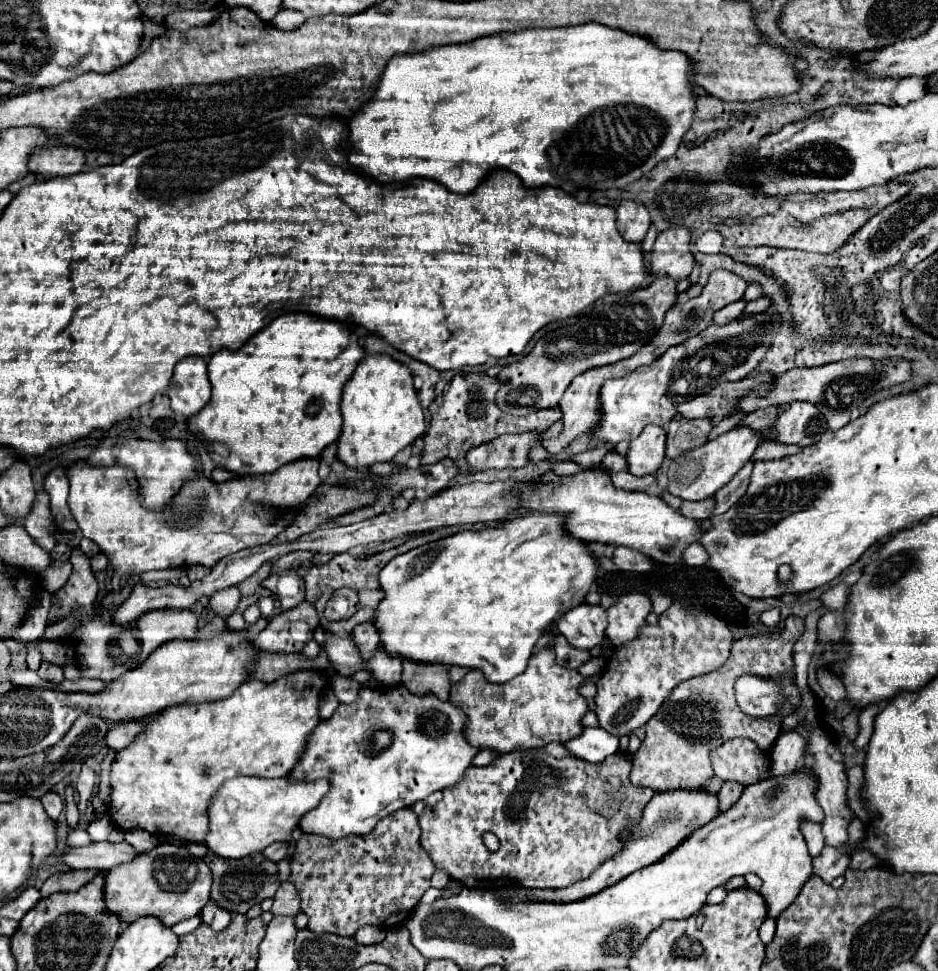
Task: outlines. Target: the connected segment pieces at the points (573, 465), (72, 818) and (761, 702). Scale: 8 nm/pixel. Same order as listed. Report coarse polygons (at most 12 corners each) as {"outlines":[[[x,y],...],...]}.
{"outlines":[[[570,459],[558,461],[550,473],[572,477],[584,471],[580,463]],[[66,787],[66,819],[70,831],[78,827],[74,787]],[[742,675],[736,701],[746,715],[776,713],[780,691],[770,679]]]}

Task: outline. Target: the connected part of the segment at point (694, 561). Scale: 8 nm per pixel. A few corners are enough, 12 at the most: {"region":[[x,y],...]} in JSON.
{"region":[[699,542],[683,553],[684,563],[690,567],[704,565],[709,555]]}

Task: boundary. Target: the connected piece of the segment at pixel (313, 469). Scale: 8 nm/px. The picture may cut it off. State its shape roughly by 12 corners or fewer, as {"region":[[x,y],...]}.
{"region":[[318,457],[188,481],[160,513],[120,465],[68,469],[68,505],[120,577],[214,567],[288,525]]}

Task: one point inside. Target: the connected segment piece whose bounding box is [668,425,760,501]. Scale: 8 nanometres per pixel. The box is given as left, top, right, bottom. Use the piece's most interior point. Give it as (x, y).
(698, 474)

